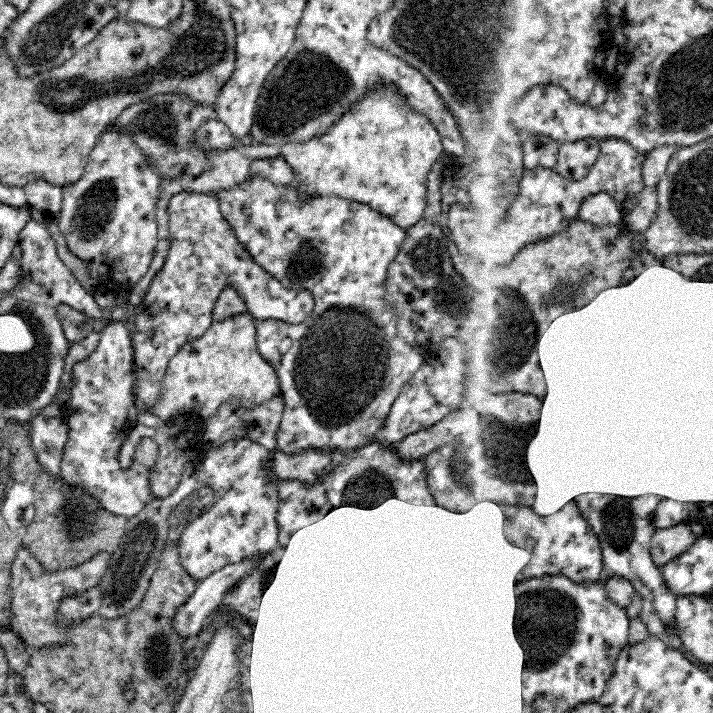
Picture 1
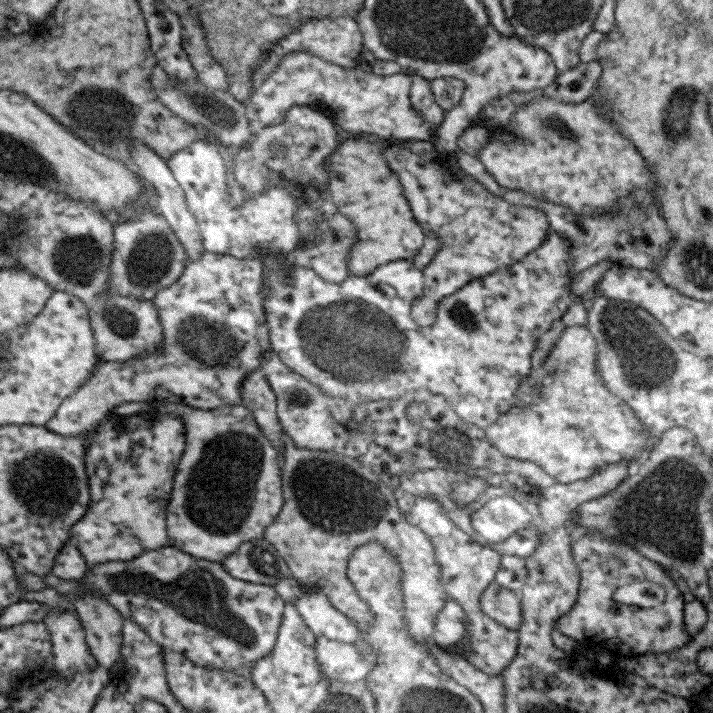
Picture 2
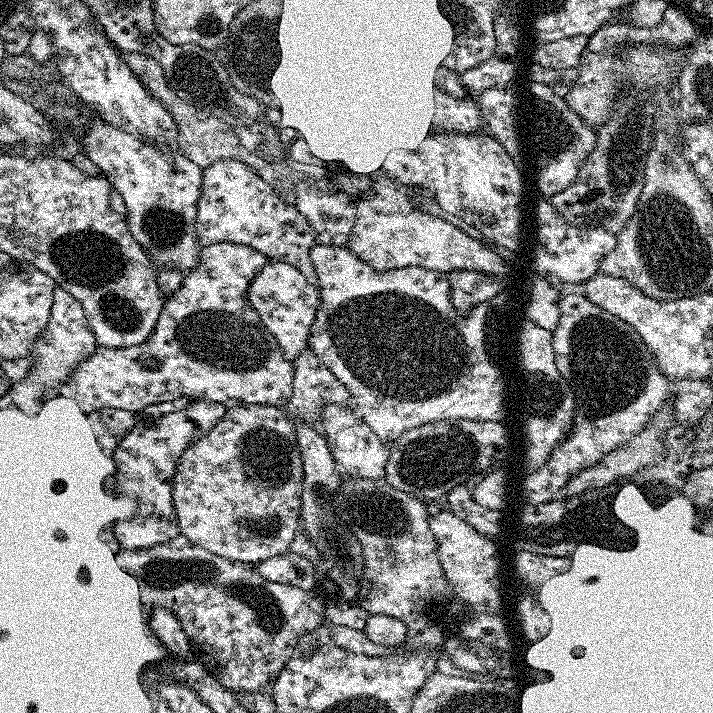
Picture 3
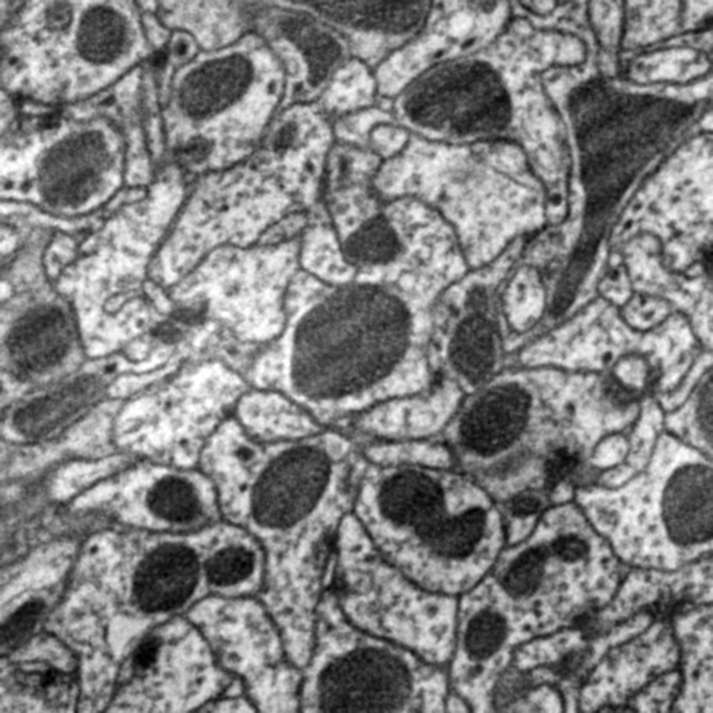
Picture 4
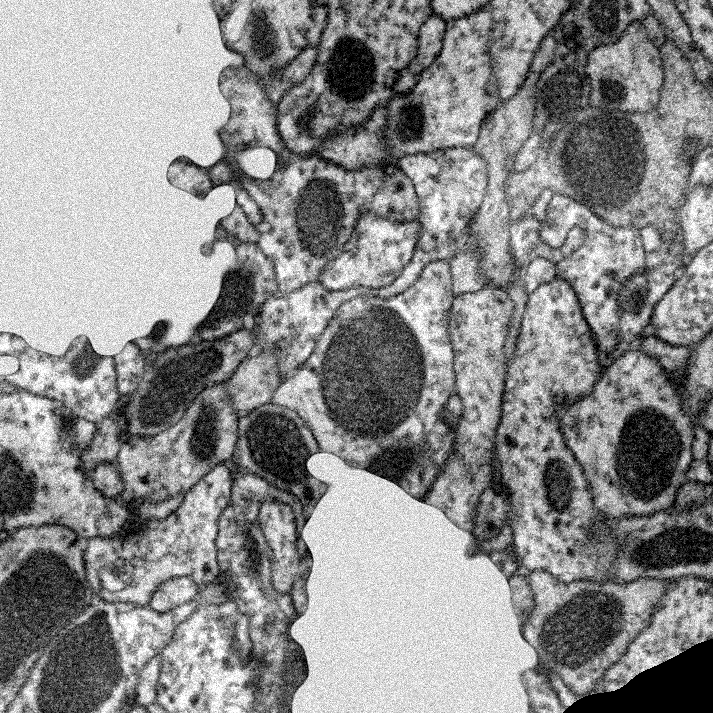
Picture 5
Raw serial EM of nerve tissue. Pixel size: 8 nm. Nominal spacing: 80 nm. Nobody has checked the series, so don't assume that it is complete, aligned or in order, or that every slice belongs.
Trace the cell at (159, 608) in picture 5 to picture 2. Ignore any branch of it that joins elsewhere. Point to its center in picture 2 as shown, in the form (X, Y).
(506, 605)

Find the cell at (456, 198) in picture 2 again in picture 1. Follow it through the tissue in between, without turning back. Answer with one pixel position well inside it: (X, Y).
(205, 255)

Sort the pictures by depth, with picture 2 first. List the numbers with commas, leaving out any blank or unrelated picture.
2, 1, 4, 3, 5

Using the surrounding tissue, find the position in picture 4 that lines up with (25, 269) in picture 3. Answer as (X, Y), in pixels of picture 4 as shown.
(153, 636)

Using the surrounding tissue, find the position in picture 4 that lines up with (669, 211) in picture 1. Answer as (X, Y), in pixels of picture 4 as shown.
(693, 406)

